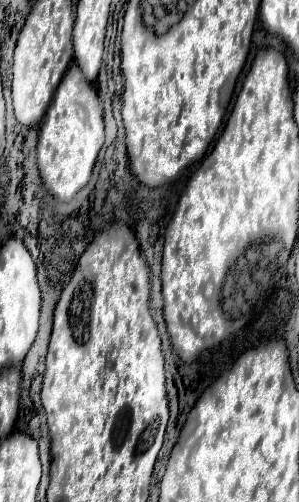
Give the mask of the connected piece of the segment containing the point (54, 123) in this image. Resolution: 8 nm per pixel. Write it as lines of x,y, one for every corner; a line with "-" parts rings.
74,63
62,77
54,99
44,115
40,137
38,137
38,167
44,187
60,201
70,201
92,175
98,151
104,145
104,123
102,123
102,103
98,99
96,87
90,85
80,67

